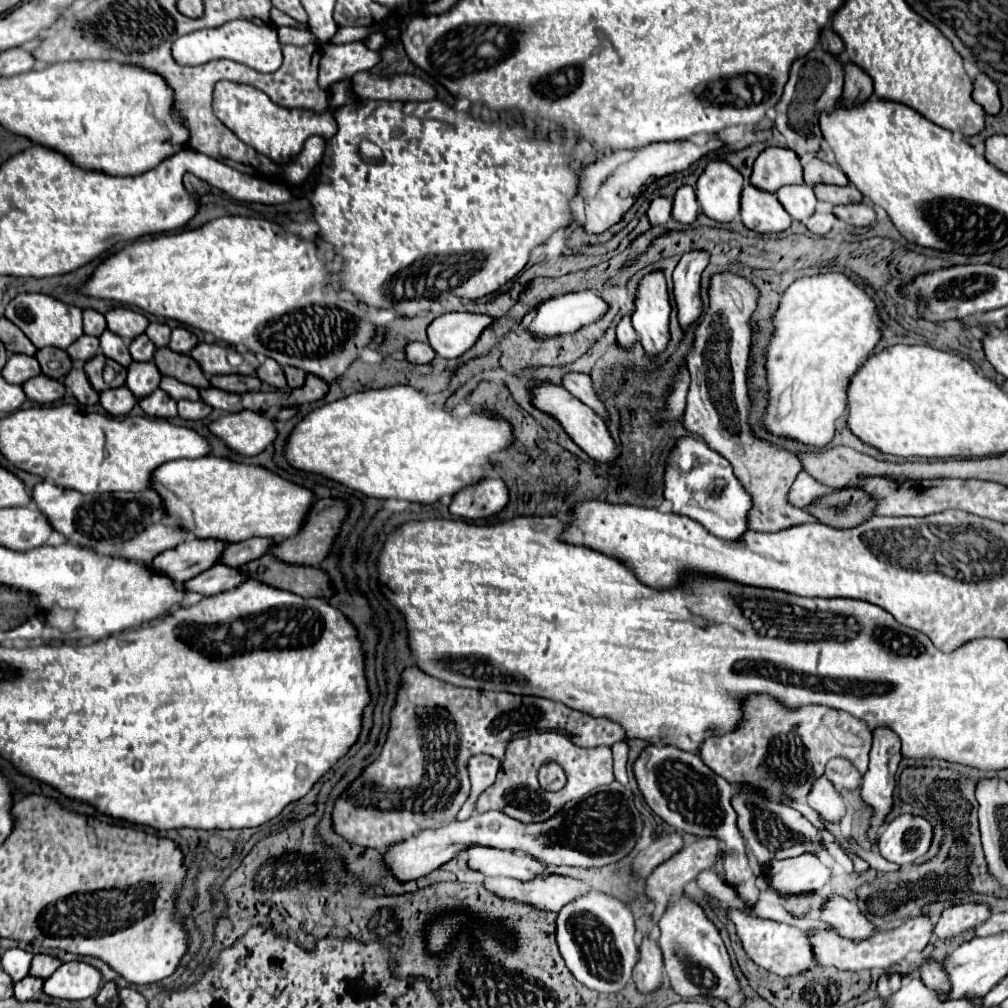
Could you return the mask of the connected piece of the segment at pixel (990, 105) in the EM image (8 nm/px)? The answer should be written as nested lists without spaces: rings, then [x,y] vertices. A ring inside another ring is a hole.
[[[979,73],[973,79],[973,99],[985,109],[985,113],[995,115],[1001,109],[1001,101],[999,101],[999,93],[997,93],[997,85],[985,75]]]

